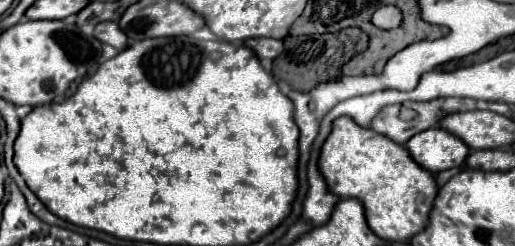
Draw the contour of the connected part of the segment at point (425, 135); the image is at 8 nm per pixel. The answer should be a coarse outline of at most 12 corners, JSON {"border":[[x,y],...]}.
{"border":[[443,128],[419,132],[405,148],[433,174],[461,166],[469,148]]}

